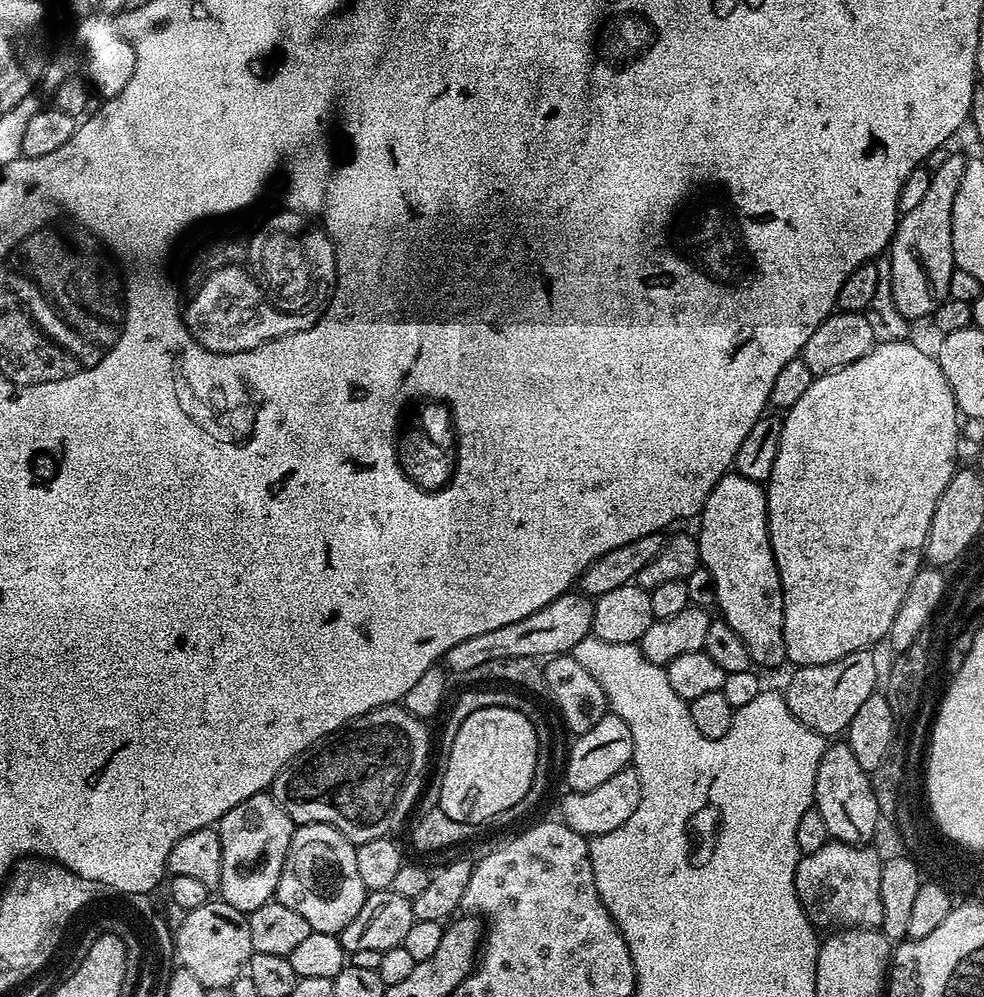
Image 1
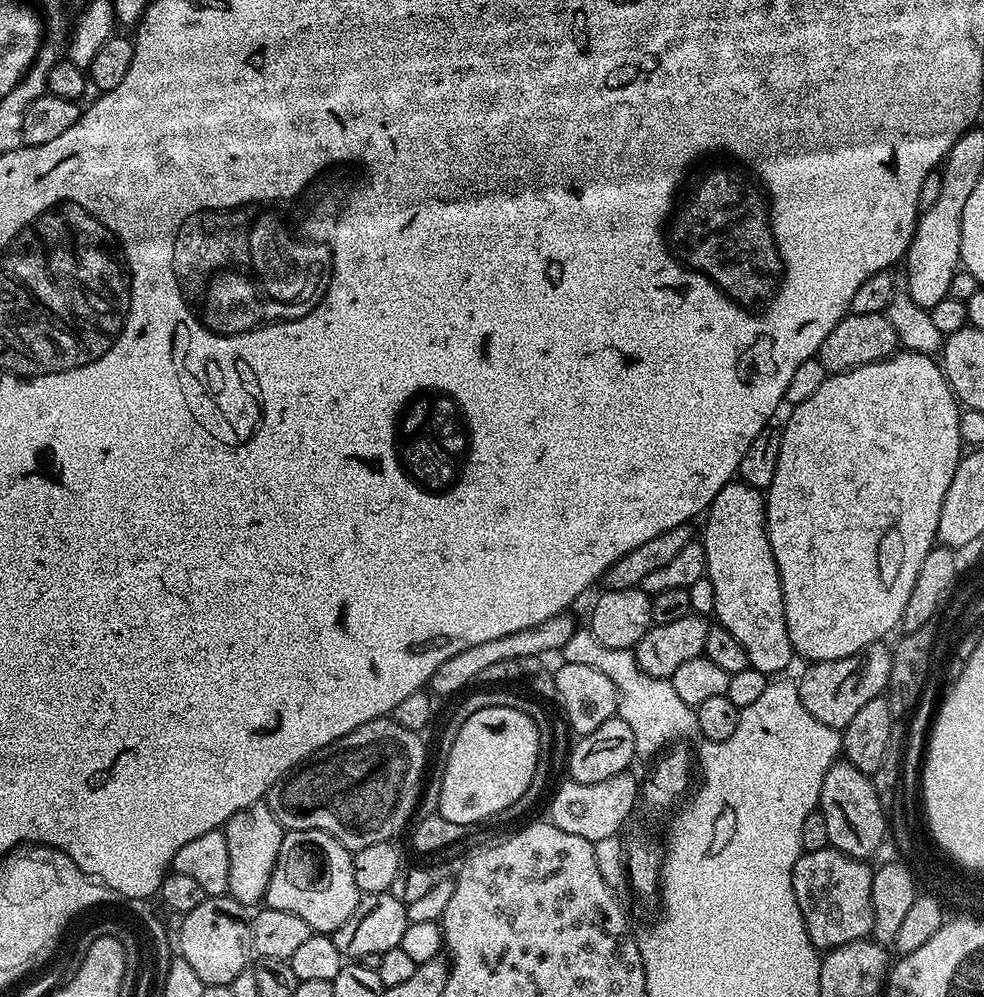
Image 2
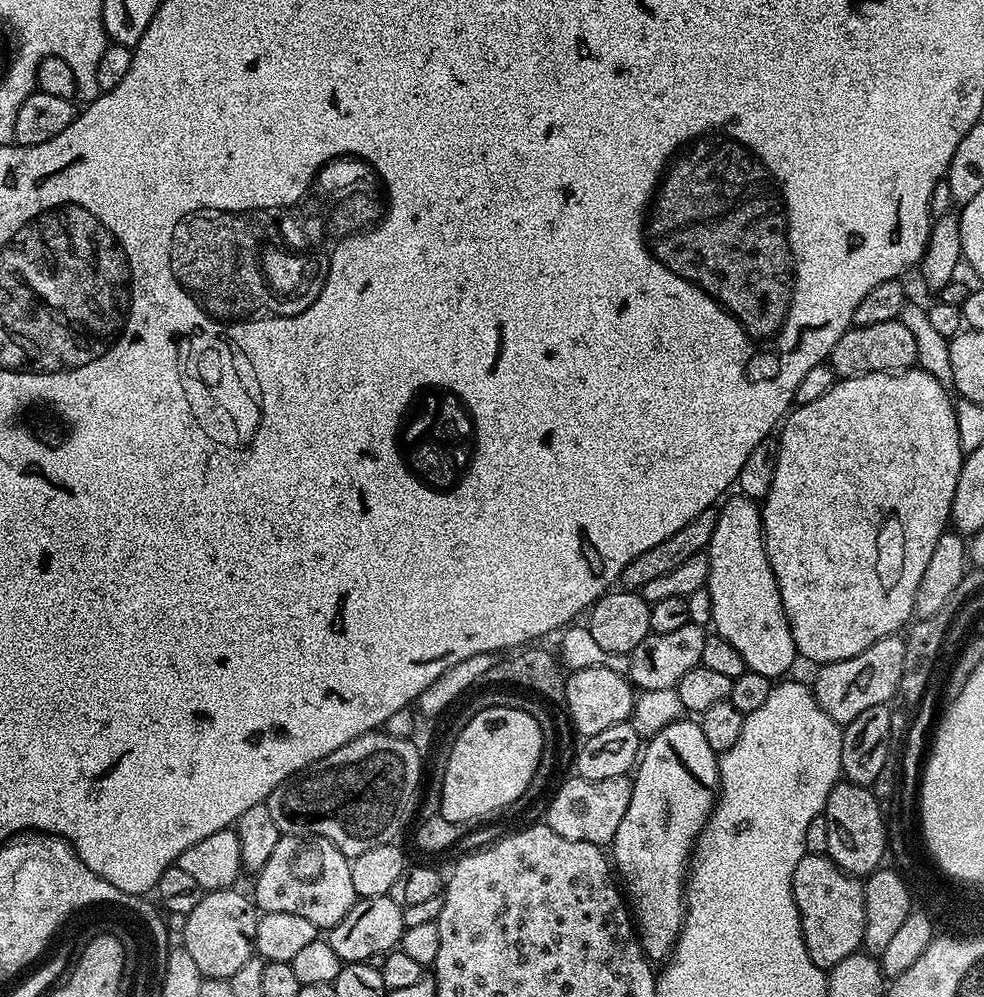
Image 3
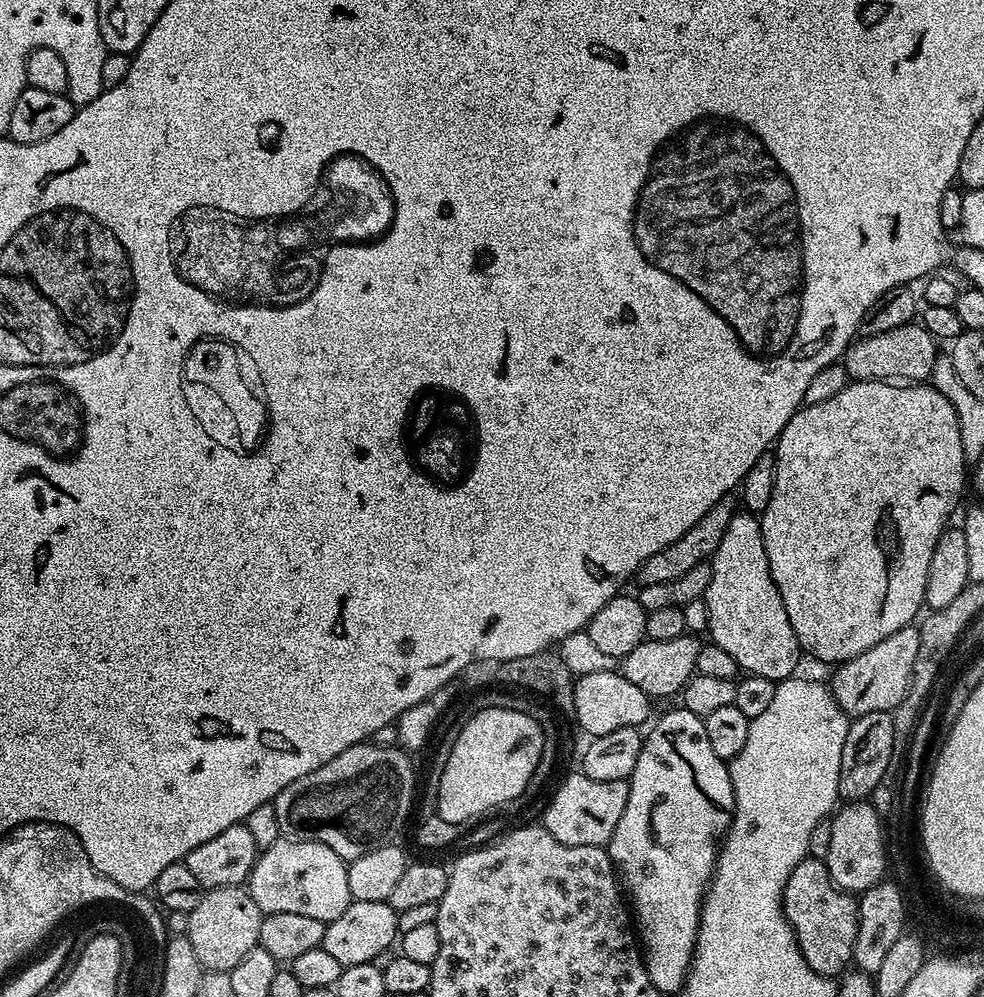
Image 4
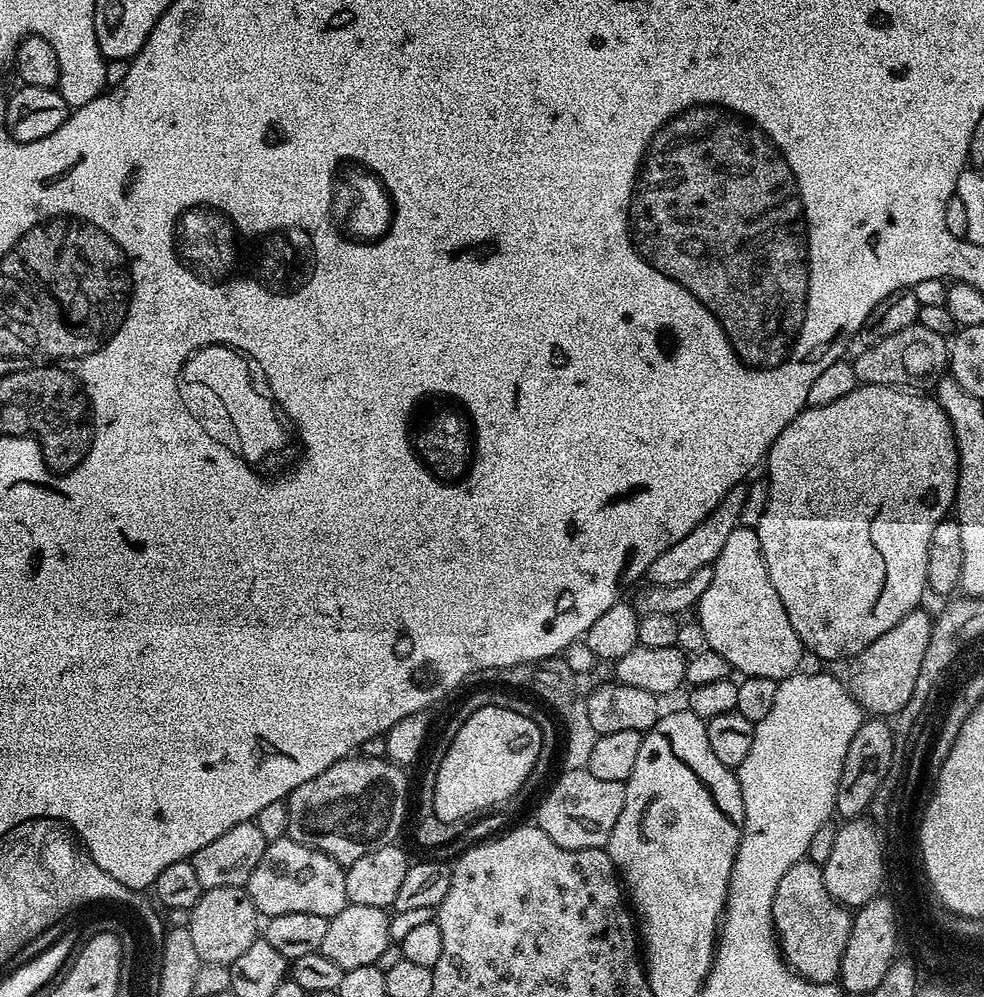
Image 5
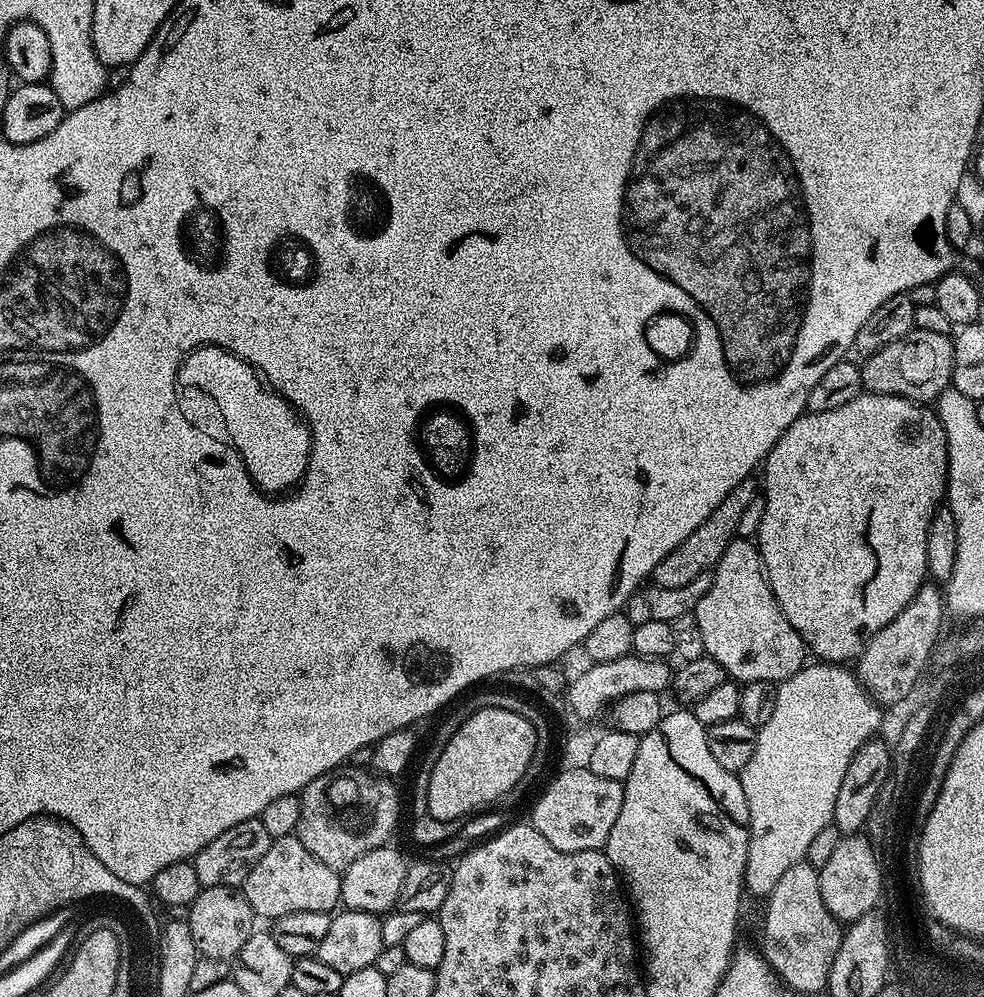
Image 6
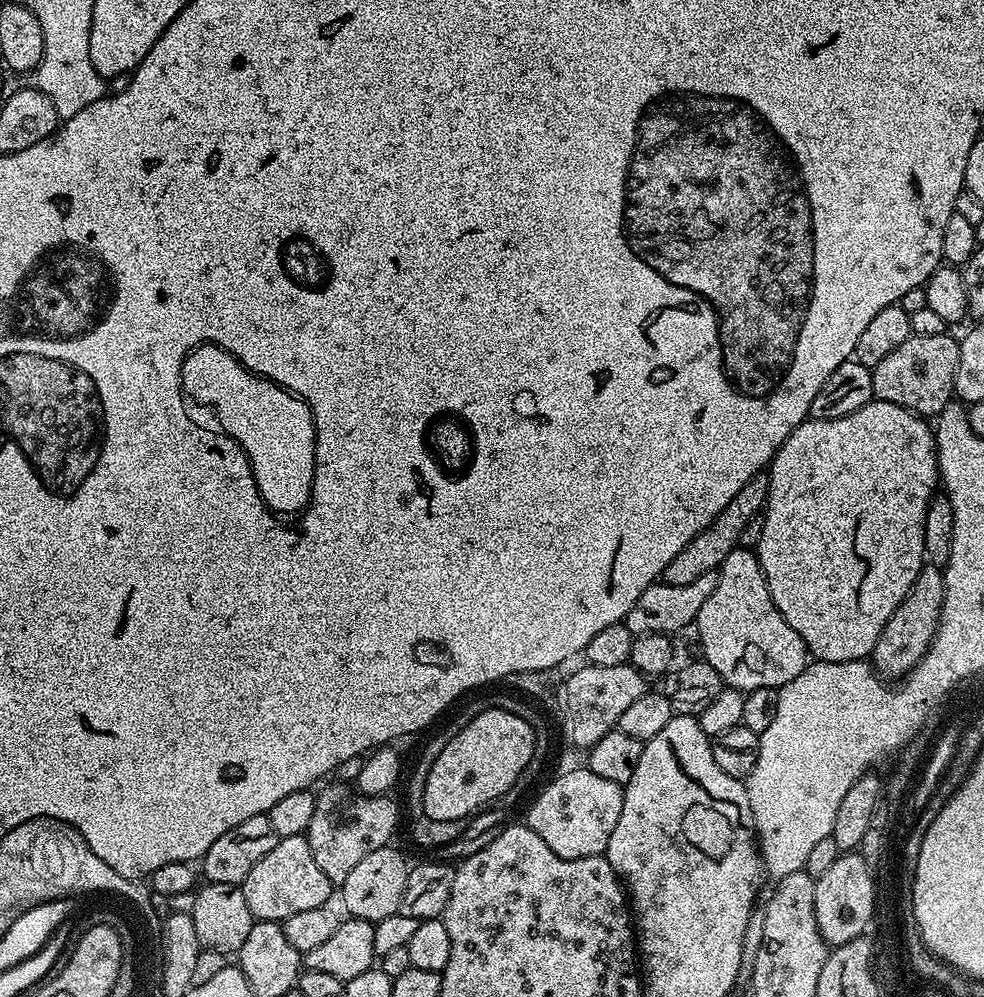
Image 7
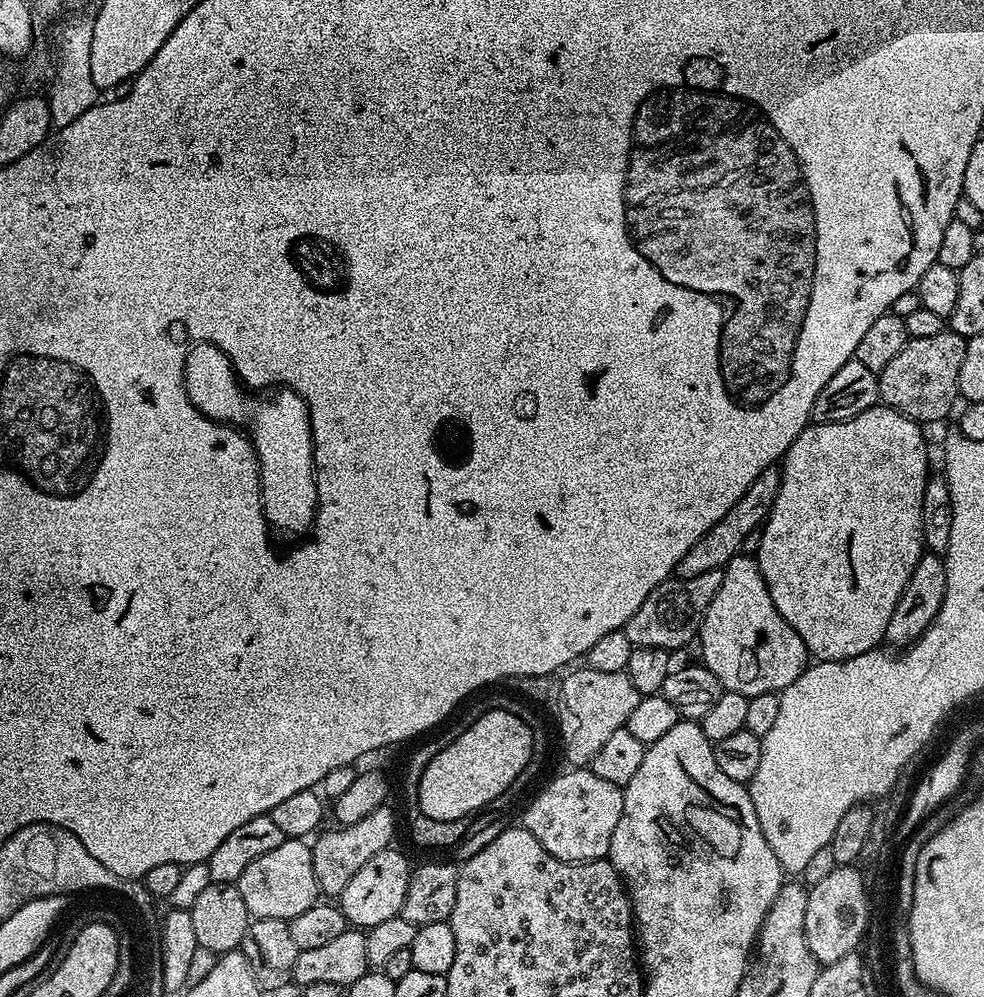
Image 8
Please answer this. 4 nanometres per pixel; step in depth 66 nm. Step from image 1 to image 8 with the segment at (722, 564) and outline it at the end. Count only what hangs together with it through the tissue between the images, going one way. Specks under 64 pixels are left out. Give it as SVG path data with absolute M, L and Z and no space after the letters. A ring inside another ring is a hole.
M737 554L729 564L724 565L722 582L700 621L699 644L700 652L704 655L702 663L718 678L721 689L747 697L767 692L779 693L786 686L790 686L794 678L801 676L810 663L808 648L802 638L798 638L790 622L786 622L786 618L778 614L778 606L774 606L774 598L770 598L770 590L751 555Z

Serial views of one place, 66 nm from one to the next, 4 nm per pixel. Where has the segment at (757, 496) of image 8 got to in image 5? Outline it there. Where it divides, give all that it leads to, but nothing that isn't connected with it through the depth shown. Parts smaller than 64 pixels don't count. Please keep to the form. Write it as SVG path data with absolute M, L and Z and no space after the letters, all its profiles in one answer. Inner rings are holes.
M747 483L735 484L726 494L726 498L722 498L722 502L718 502L718 506L714 506L714 510L706 514L702 523L694 526L694 530L690 530L690 534L682 538L682 542L674 542L670 550L662 550L662 554L658 554L654 562L650 562L646 573L647 583L674 586L678 582L686 582L686 578L691 578L698 570L711 568L718 554L722 554L722 545L729 540L730 534L734 534L734 530L741 527L740 515L747 493Z

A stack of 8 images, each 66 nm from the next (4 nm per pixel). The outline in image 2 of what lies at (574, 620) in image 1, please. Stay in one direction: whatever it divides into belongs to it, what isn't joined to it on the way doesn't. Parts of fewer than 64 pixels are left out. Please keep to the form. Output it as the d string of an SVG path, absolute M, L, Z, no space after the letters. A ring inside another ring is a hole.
M561 614L540 622L538 626L530 626L520 630L518 634L506 634L502 638L494 638L491 642L482 642L478 646L470 646L470 650L462 650L462 654L454 654L454 658L446 658L438 670L434 670L430 688L437 697L452 696L455 692L463 693L468 683L479 681L482 670L494 666L497 662L507 662L509 658L526 658L527 656L547 657L547 652L559 653L570 642L570 638L578 630L578 624L571 620L571 615Z

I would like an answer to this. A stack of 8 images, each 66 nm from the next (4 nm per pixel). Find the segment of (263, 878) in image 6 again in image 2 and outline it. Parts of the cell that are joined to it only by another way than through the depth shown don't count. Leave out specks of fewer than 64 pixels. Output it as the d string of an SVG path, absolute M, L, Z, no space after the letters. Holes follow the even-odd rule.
M302 830L302 832L304 836L296 836L293 832L285 831L268 889L264 891L263 903L269 908L286 910L290 914L304 912L304 916L308 916L308 920L316 924L313 933L318 934L322 928L329 928L334 933L338 930L338 926L342 926L342 922L346 922L346 918L350 918L350 914L354 914L362 895L354 882L353 853L322 830Z

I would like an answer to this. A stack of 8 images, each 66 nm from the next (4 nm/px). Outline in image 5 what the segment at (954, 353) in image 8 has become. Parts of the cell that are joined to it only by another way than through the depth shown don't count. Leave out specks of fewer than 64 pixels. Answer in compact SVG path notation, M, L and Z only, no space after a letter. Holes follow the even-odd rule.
M917 322L875 343L856 356L852 365L857 383L916 388L924 380L933 381L947 367L949 351L945 337L931 333Z

